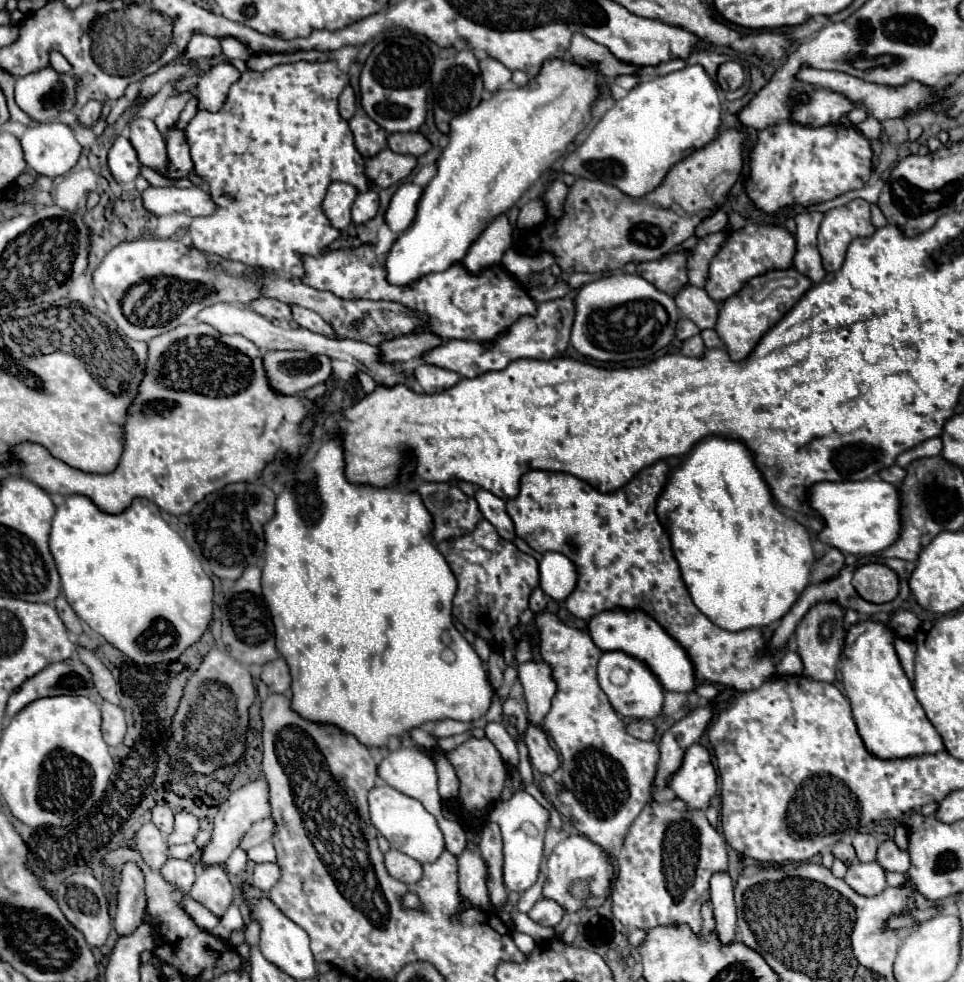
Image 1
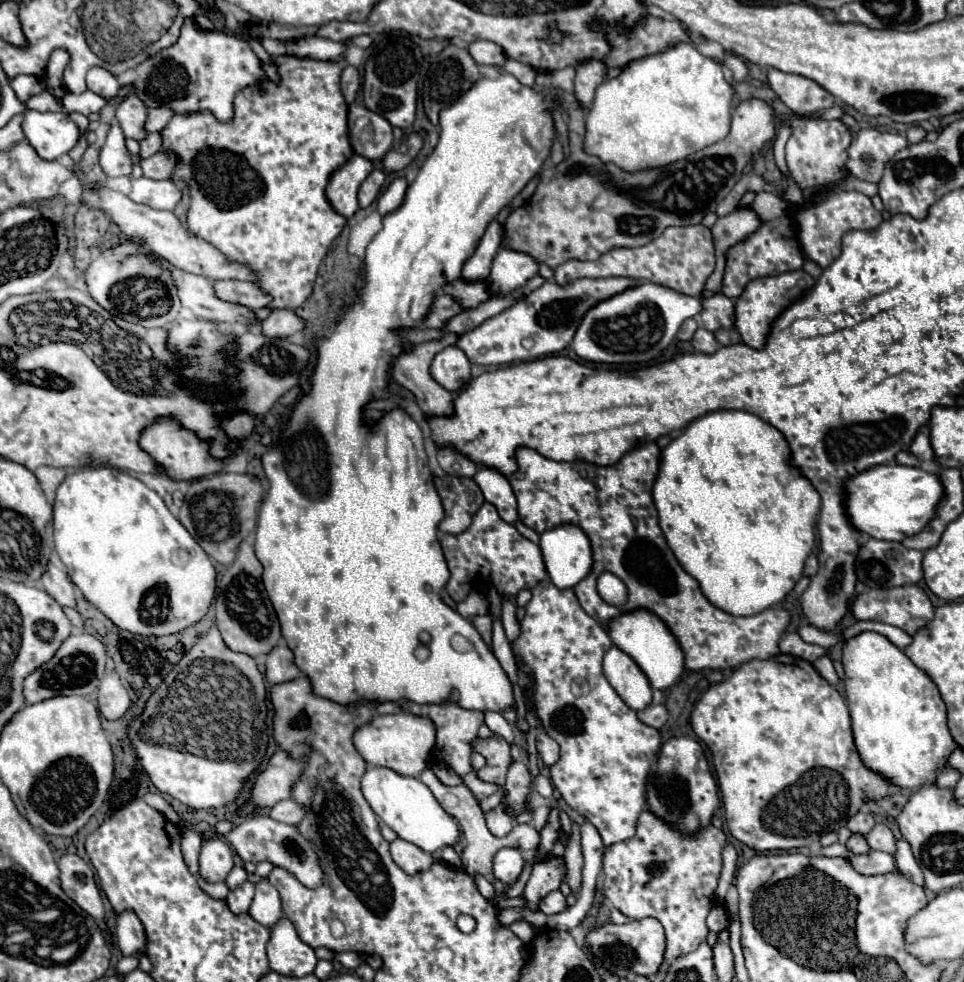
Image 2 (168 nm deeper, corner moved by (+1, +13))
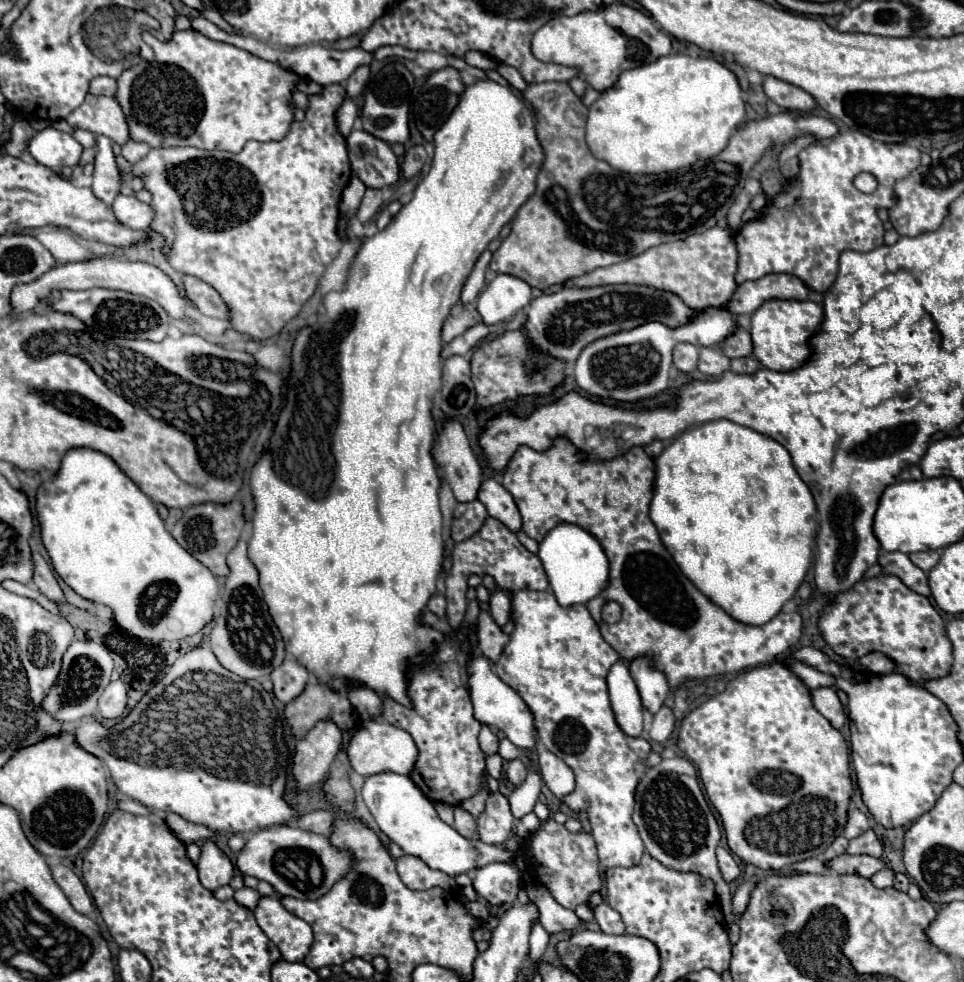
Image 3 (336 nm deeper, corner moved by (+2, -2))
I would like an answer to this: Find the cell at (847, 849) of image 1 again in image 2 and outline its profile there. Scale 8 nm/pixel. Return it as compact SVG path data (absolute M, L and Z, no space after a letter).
M853 835L853 837L847 841L847 849L849 849L851 853L855 853L855 855L861 855L861 853L869 853L869 851L871 851L863 835Z

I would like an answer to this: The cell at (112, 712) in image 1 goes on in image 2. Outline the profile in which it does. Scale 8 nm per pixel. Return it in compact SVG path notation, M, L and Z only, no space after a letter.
M109 671L99 687L99 697L97 697L99 709L107 719L119 719L127 707L129 707L129 693L121 685L119 677L115 671Z

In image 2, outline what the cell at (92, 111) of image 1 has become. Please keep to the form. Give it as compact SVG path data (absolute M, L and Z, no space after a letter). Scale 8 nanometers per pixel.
M93 67L87 73L87 89L91 89L97 95L103 95L103 97L113 97L121 89L121 83L119 83L117 75L109 73L107 69Z

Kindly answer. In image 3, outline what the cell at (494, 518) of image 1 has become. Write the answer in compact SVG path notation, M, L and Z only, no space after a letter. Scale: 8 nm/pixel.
M486 478L478 490L478 500L486 506L488 514L500 520L510 532L518 532L522 526L520 512L512 500L512 494L498 484L496 478Z

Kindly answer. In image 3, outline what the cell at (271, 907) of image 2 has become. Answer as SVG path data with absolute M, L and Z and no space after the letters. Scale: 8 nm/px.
M262 896L254 916L262 932L280 948L284 960L304 960L312 946L312 928L304 920L292 916L276 896Z

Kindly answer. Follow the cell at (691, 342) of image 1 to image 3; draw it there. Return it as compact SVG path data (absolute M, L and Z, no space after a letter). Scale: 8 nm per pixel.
M700 348L700 360L698 360L698 370L706 376L720 376L730 368L730 360L722 354L718 348Z

